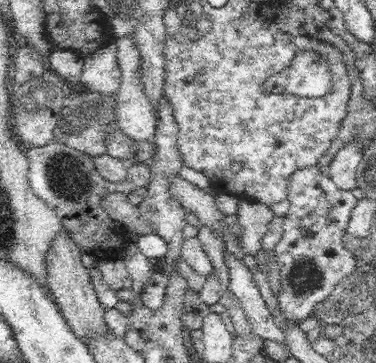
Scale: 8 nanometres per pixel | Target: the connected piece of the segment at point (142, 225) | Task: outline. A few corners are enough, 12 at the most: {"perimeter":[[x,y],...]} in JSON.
{"perimeter":[[122,192],[102,199],[108,216],[126,232],[155,233],[139,206]]}

